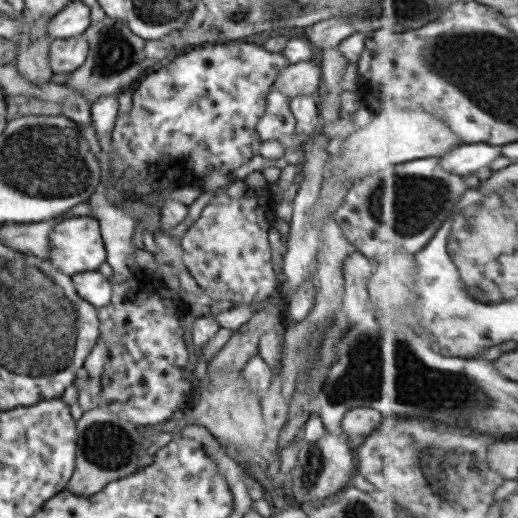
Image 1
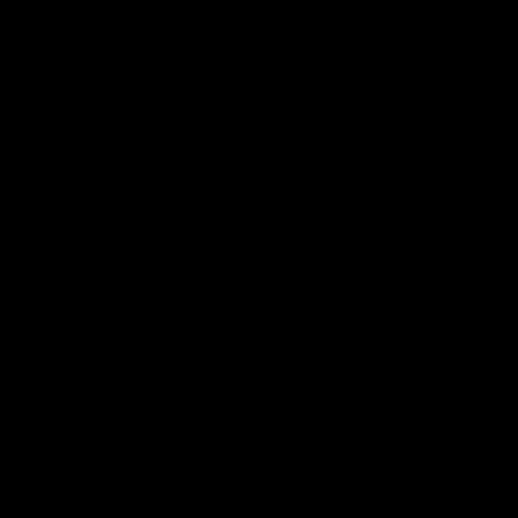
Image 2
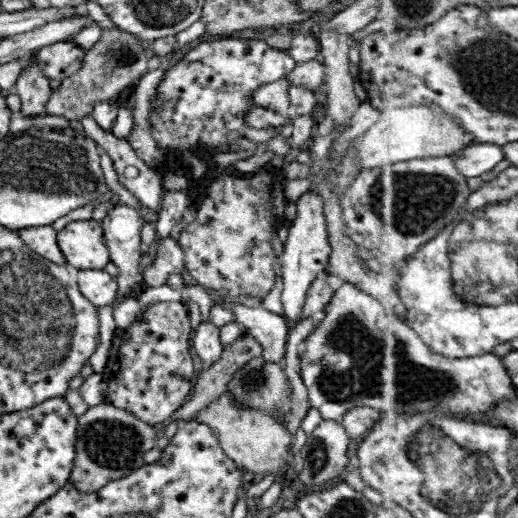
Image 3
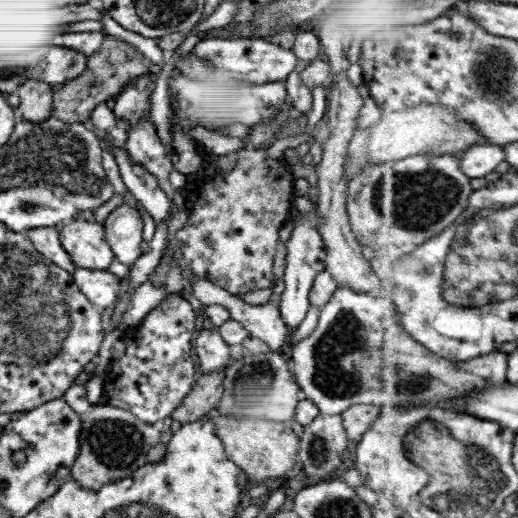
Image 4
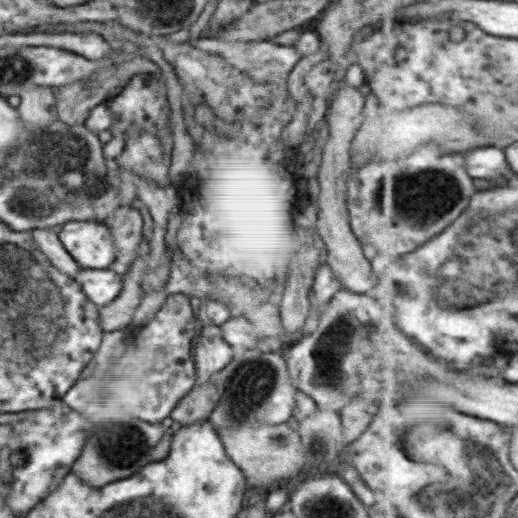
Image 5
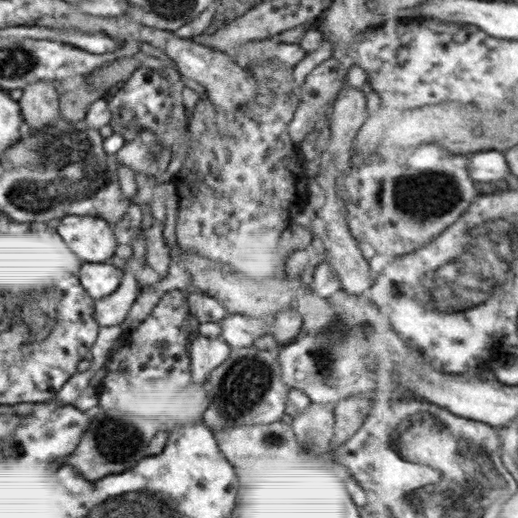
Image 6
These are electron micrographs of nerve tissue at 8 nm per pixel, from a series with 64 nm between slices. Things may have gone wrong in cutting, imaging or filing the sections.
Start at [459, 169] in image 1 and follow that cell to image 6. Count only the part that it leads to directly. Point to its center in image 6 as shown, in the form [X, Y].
[492, 168]

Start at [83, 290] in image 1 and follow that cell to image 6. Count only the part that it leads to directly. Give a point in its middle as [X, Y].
[99, 279]

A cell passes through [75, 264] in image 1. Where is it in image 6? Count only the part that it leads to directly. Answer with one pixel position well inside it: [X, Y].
[93, 240]

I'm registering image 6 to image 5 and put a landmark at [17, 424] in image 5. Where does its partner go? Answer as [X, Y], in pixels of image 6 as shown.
[12, 417]

